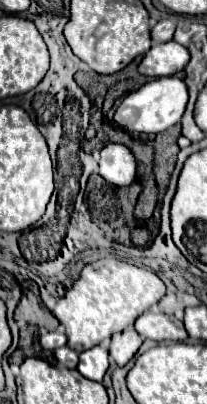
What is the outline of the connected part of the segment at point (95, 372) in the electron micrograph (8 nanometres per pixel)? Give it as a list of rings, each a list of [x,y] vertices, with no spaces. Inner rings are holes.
[[[93,346],[91,350],[83,352],[79,356],[79,364],[77,364],[77,372],[93,382],[101,382],[103,374],[109,368],[109,352],[108,347]]]

